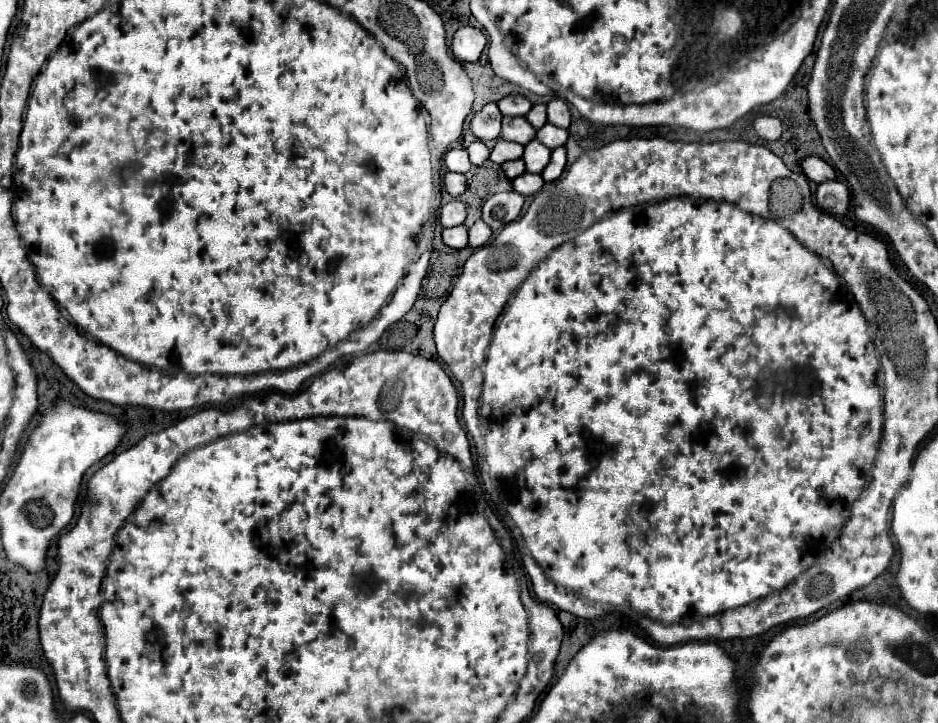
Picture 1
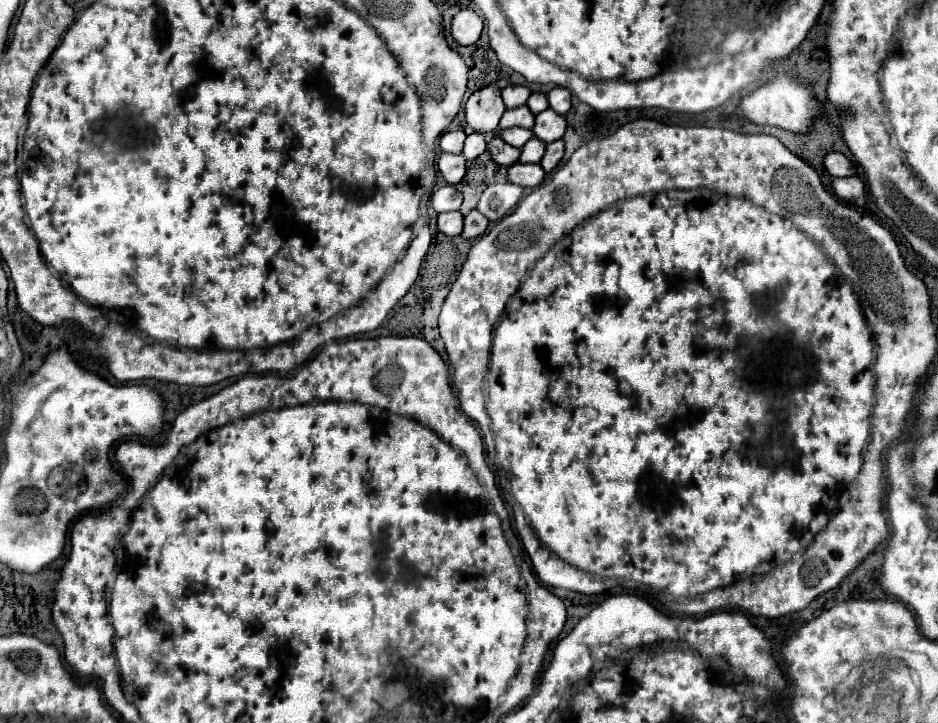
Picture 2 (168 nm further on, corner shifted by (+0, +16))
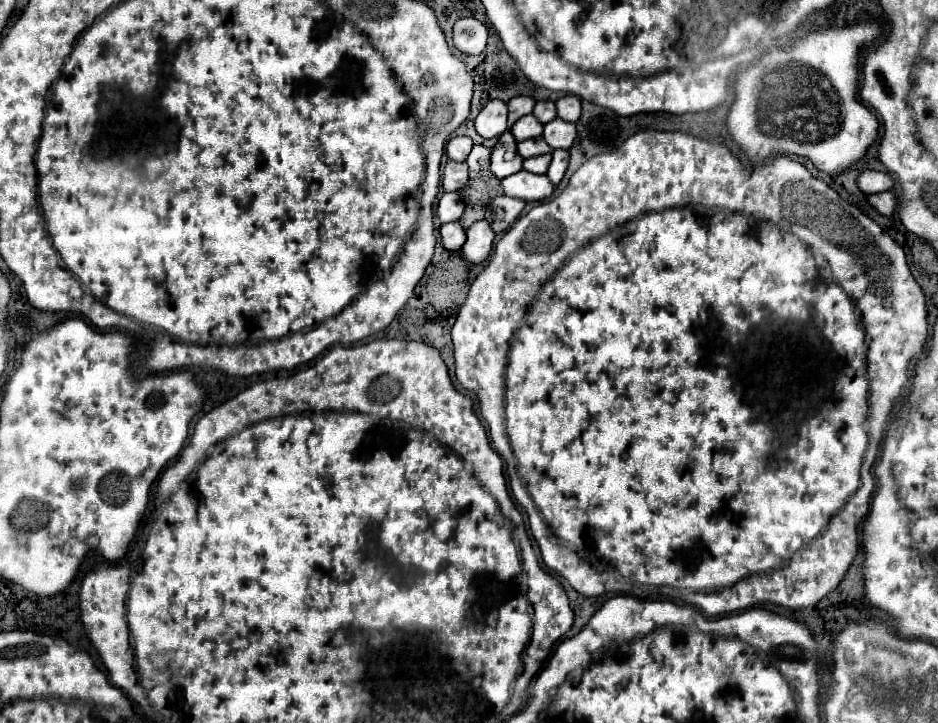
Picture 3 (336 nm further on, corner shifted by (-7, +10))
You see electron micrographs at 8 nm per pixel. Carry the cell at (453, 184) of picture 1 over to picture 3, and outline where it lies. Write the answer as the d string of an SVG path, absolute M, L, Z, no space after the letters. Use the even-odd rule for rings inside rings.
M448 162L444 166L444 174L442 174L442 188L444 192L456 192L464 186L464 182L468 180L468 166L466 162Z

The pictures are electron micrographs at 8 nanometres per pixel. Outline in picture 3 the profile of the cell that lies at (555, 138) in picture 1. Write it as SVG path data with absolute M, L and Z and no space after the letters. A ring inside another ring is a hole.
M554 118L552 122L548 122L544 126L544 140L556 150L556 148L562 148L562 150L568 150L576 138L576 126L570 124L570 122L564 122L560 118Z

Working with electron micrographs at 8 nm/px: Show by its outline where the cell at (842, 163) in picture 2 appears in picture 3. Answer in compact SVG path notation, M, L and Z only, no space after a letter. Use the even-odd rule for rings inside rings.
M866 170L860 174L858 178L858 186L864 194L880 194L880 192L888 192L894 188L894 180L884 174L884 172L872 172Z

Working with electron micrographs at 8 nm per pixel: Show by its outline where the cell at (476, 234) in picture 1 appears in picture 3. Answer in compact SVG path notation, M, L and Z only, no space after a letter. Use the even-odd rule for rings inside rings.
M480 220L476 224L472 224L466 230L468 240L464 242L460 254L464 260L468 260L470 264L480 264L484 260L488 260L490 250L492 250L492 242L494 242L494 232L490 228L490 224L486 220Z

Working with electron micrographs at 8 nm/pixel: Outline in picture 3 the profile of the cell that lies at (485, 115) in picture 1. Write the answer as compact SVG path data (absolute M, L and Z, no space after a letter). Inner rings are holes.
M490 100L476 118L476 132L482 138L496 138L506 132L506 104L502 100Z

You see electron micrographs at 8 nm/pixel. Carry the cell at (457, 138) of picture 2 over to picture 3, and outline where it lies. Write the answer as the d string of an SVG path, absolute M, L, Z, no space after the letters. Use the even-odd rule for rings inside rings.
M456 136L446 146L448 158L456 160L456 162L464 162L466 156L470 154L470 150L472 150L472 140L468 136Z

